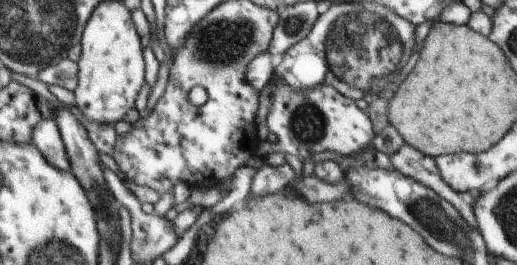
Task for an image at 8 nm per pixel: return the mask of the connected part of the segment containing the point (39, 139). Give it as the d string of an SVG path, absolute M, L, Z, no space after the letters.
M49 119L37 124L32 135L32 143L51 165L71 172L70 159L55 120Z

